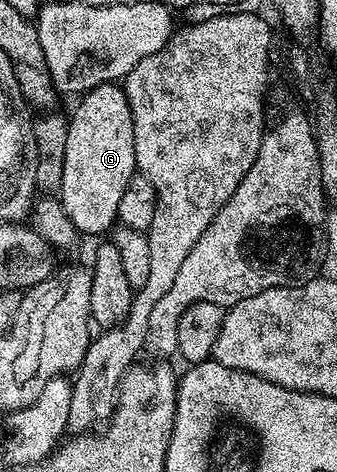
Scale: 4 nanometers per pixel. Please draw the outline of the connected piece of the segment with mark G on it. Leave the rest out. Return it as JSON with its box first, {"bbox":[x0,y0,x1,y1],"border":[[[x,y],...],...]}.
{"bbox":[57,82,137,235],"border":[[[113,82],[94,86],[78,102],[79,107],[69,114],[65,172],[61,176],[57,199],[80,235],[106,235],[116,225],[117,204],[121,204],[121,195],[137,172],[133,148],[133,112],[129,108],[126,89]]]}

